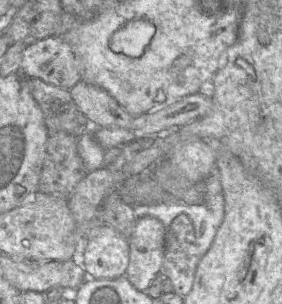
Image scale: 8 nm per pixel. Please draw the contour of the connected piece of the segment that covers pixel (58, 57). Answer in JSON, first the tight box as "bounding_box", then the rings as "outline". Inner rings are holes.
{"bounding_box":[20,36,81,90],"outline":[[[50,36],[26,46],[20,72],[27,78],[41,79],[45,83],[70,90],[81,79],[81,66],[71,45],[61,36]]]}

